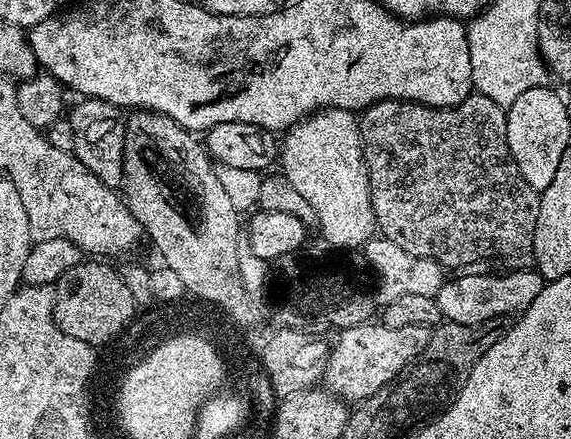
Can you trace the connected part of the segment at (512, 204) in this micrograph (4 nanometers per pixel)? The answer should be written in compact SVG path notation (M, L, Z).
M473 92L462 103L454 107L439 109L429 105L419 105L413 101L376 101L362 113L362 136L365 146L370 147L370 180L372 182L372 210L376 216L376 229L390 243L398 243L402 251L410 251L410 255L418 255L422 259L434 259L448 271L459 271L463 265L484 263L487 257L497 257L505 261L509 270L531 269L534 265L534 227L538 219L540 193L522 179L514 159L510 155L510 147L506 139L506 123L508 114L505 106L494 103L494 99L486 99L486 95Z

